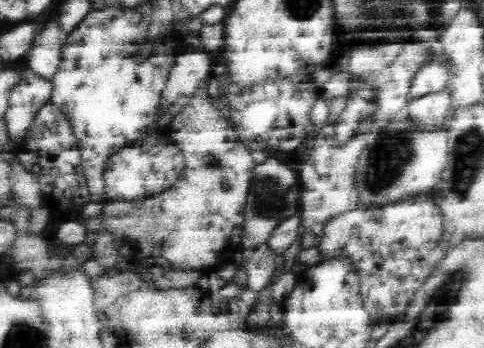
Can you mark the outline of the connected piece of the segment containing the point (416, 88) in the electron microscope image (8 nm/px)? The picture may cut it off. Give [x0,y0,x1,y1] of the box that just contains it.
[409,61,450,98]

